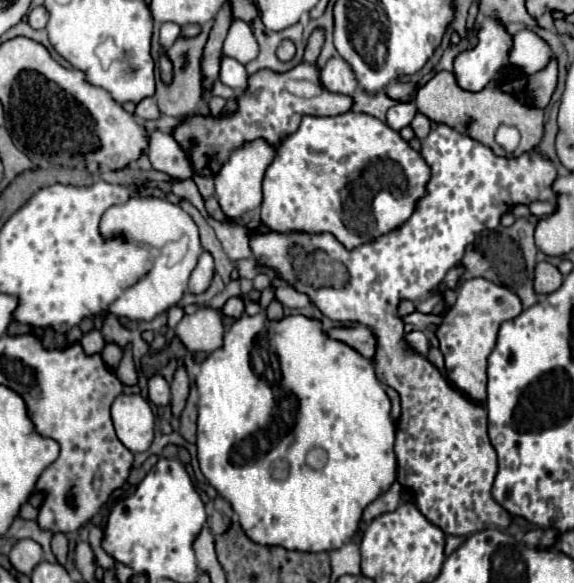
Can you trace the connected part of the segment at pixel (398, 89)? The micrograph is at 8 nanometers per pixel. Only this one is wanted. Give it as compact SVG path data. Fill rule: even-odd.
M391 83L385 91L395 101L409 101L409 99L413 99L415 85L413 83Z

